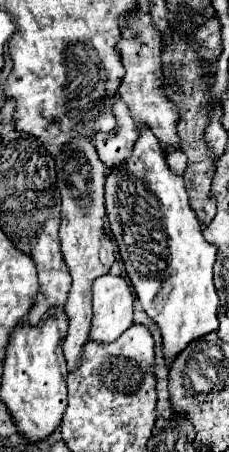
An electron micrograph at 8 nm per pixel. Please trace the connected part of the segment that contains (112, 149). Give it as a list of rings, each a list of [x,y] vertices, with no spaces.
[[[117,95],[113,99],[113,115],[117,117],[117,129],[113,133],[97,133],[95,147],[107,171],[119,169],[119,165],[123,165],[129,159],[133,145],[139,137],[137,125],[127,111],[129,109],[125,109],[125,103],[121,103],[121,97]]]

